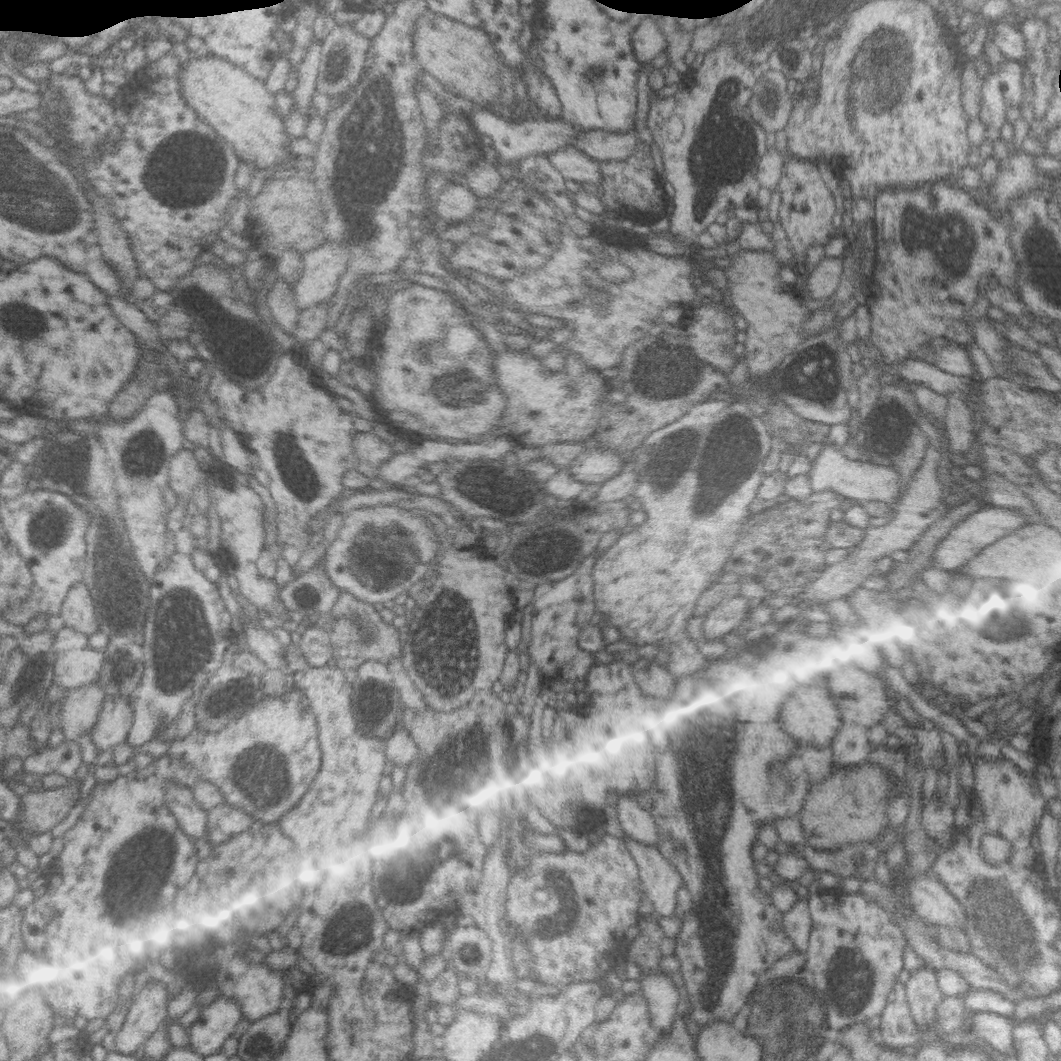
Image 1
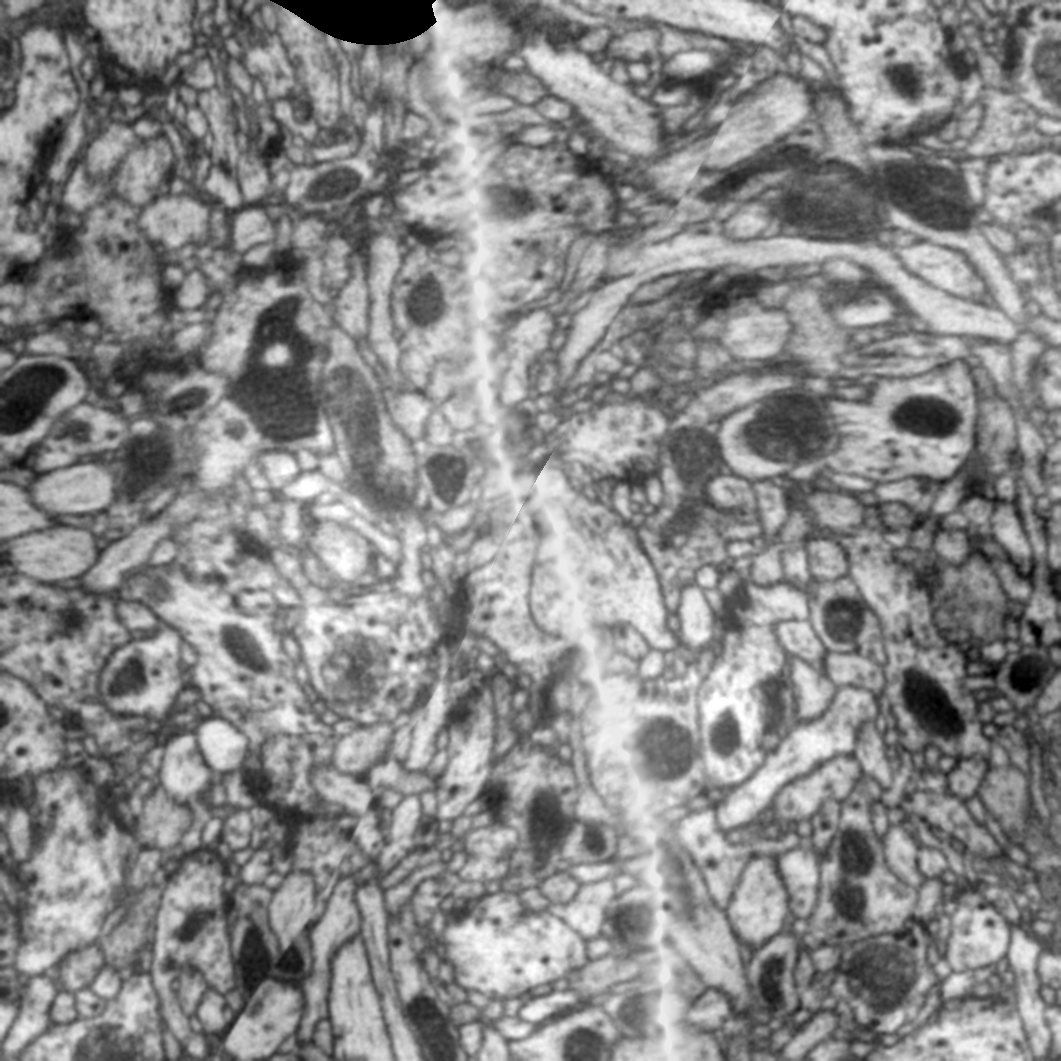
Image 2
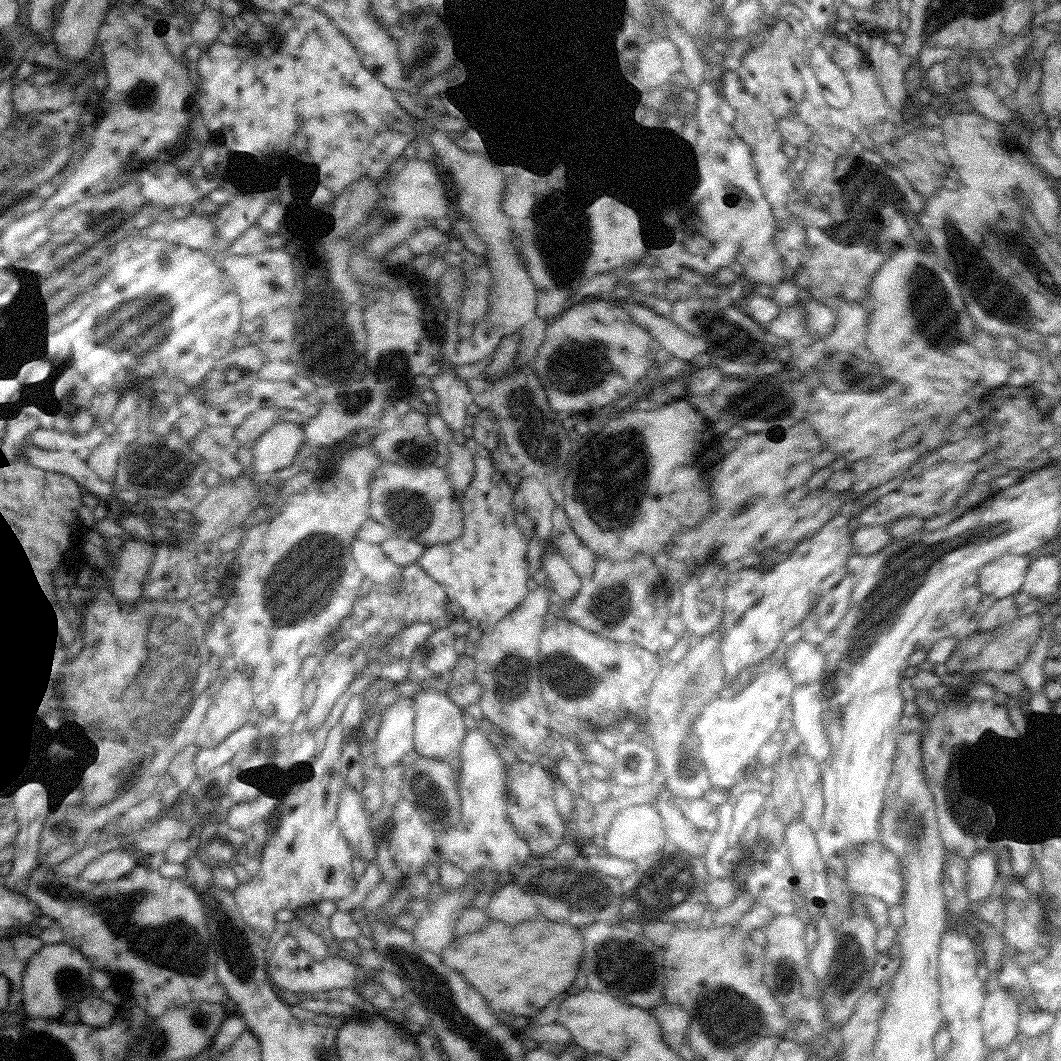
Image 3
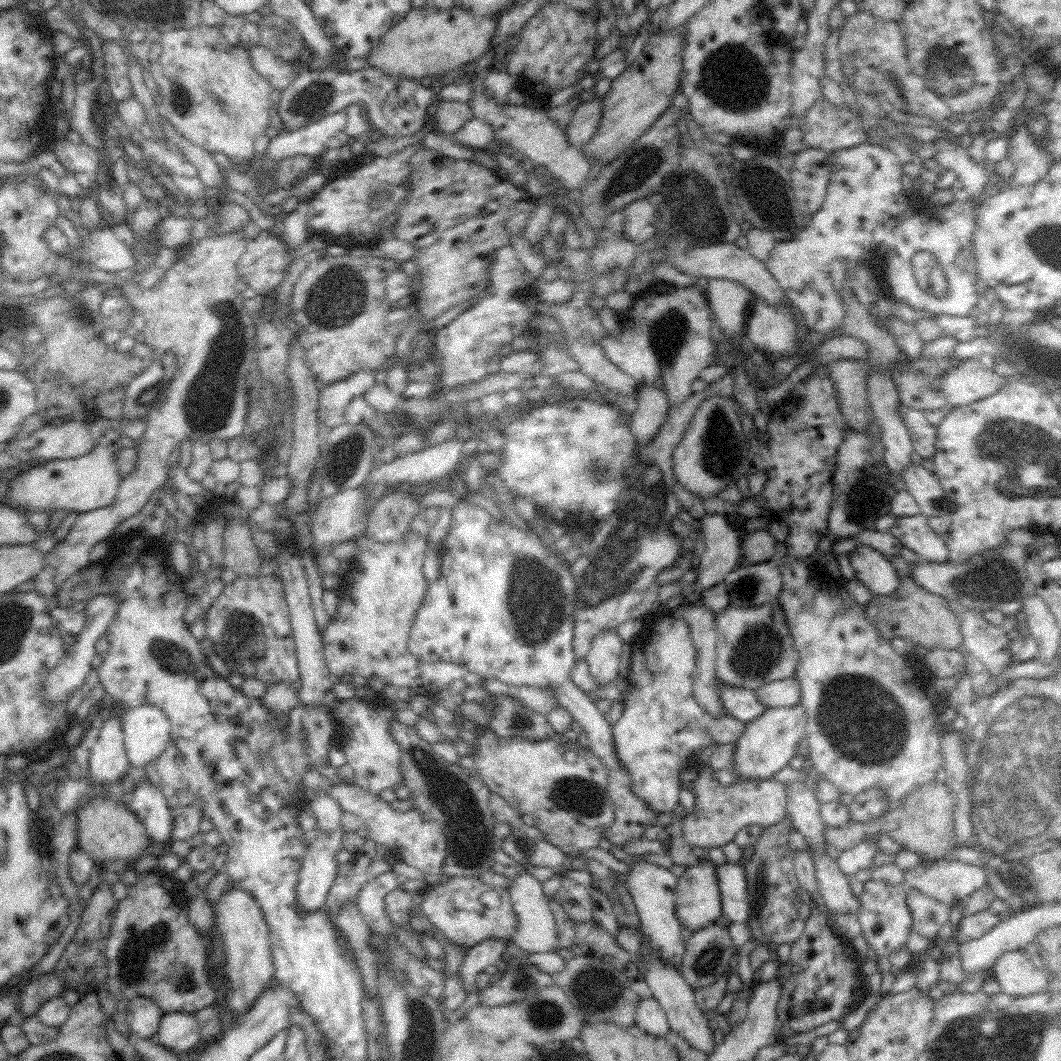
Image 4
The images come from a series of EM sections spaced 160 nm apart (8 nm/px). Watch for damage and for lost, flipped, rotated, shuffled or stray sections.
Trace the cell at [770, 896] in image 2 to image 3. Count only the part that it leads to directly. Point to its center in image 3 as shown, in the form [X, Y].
[438, 728]

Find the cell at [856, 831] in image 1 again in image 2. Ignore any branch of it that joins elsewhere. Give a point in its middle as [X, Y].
[161, 823]

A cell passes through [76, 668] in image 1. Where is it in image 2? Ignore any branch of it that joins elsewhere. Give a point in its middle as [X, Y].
[1008, 528]

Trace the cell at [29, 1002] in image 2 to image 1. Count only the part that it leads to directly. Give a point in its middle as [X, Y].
[1029, 1046]

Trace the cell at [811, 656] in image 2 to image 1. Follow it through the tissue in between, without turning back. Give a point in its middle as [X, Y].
[222, 823]

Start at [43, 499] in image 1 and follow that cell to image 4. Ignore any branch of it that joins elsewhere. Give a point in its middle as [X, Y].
[922, 425]

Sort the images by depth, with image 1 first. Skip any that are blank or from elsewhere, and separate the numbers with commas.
1, 3, 4, 2

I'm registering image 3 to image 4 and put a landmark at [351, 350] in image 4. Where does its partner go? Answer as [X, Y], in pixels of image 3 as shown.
[837, 270]

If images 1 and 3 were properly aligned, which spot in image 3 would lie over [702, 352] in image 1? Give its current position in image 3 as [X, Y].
[905, 183]

